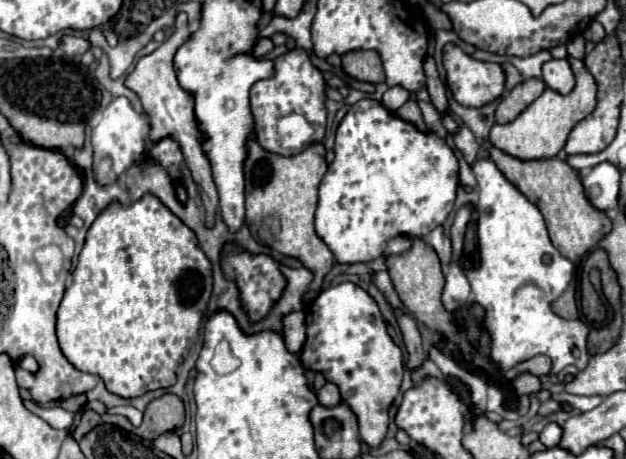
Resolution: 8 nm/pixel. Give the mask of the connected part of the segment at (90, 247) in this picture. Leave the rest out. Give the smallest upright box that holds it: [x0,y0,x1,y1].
[56,195,212,399]

